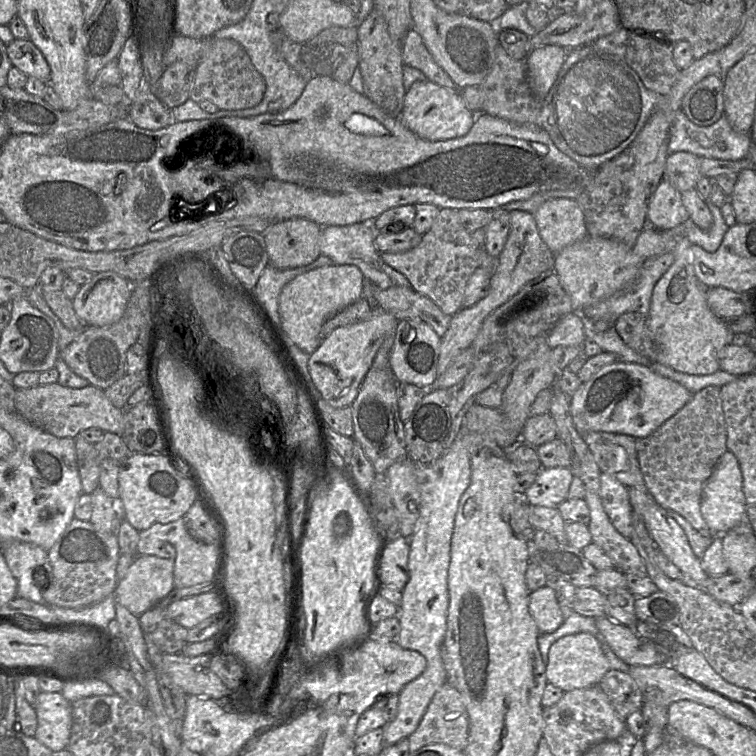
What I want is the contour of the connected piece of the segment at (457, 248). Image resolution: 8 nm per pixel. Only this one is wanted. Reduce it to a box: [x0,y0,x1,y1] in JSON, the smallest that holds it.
[381,208,480,316]

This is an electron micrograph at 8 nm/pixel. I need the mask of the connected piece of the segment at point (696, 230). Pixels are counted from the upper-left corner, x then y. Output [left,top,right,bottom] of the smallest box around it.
[680,201,729,253]

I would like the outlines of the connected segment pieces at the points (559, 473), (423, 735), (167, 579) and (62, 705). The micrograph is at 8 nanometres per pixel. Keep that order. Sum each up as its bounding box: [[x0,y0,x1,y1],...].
[[521,467,574,507],[408,683,469,753],[113,555,174,617],[34,692,72,751]]

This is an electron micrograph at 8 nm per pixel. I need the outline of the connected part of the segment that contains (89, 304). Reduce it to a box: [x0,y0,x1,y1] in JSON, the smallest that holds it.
[72,271,131,327]

